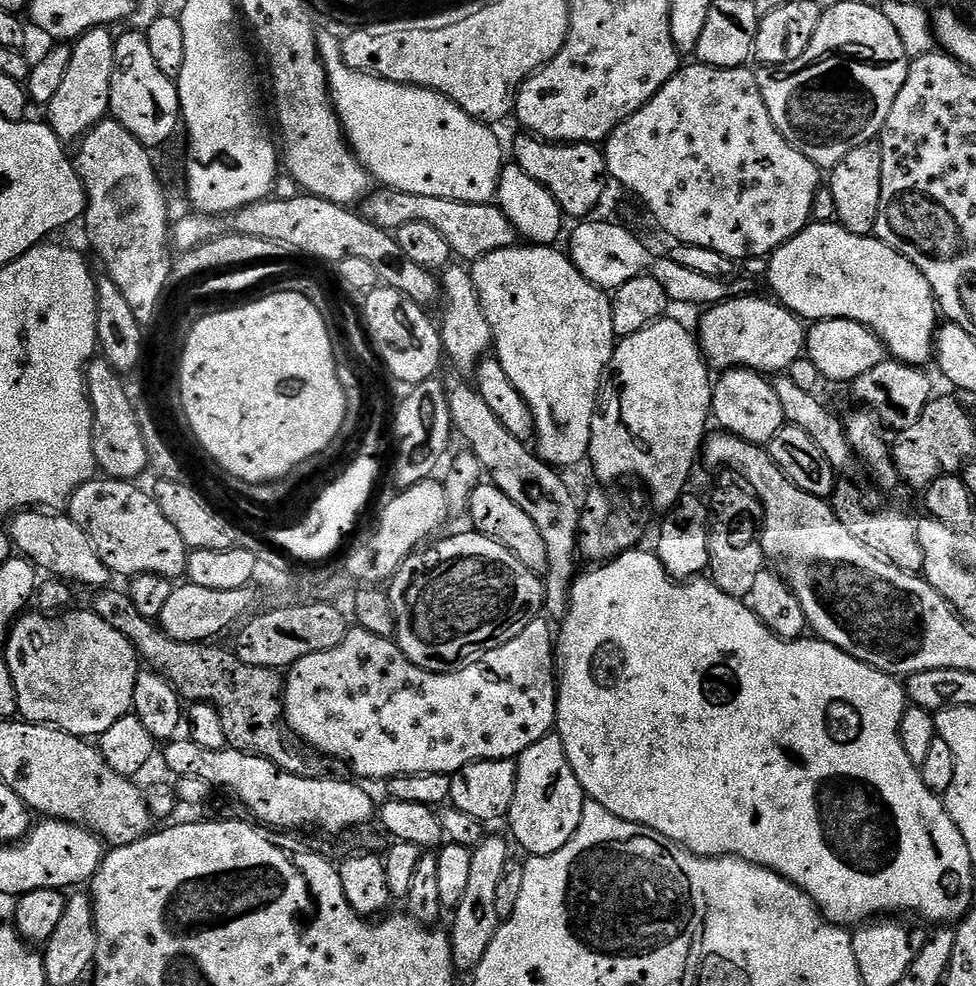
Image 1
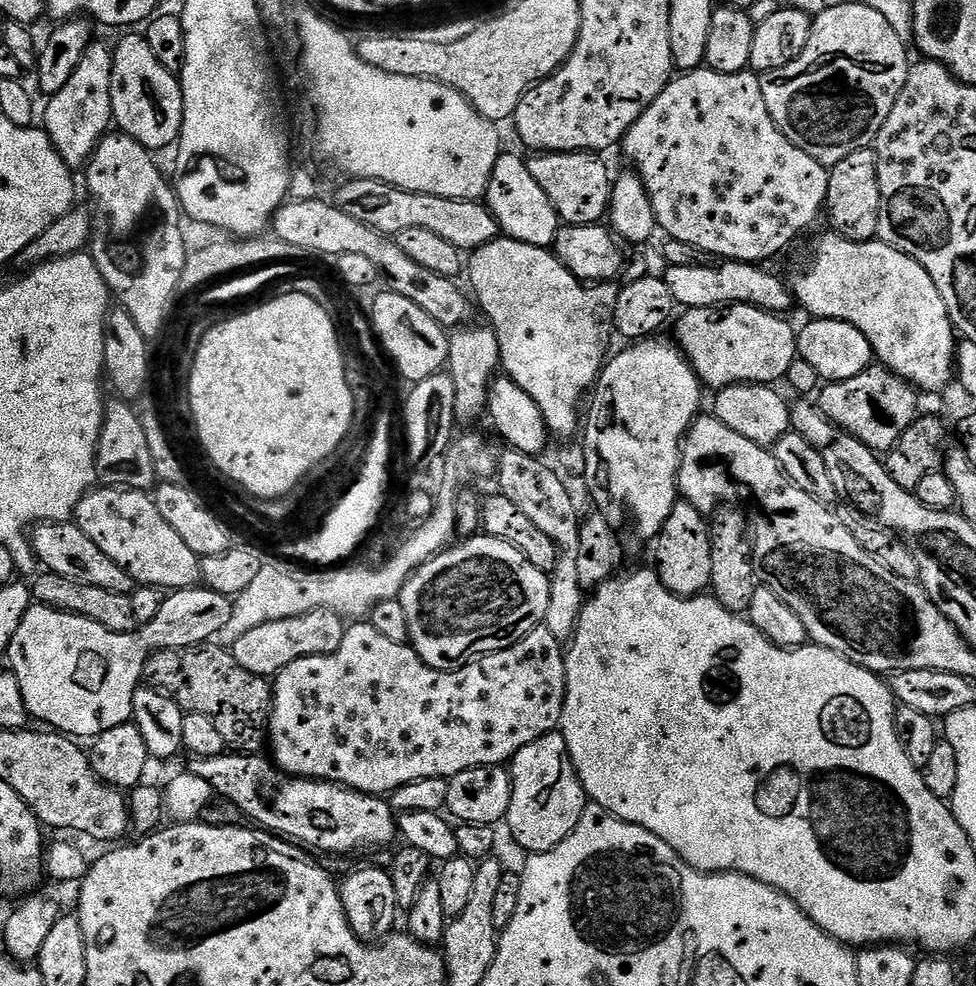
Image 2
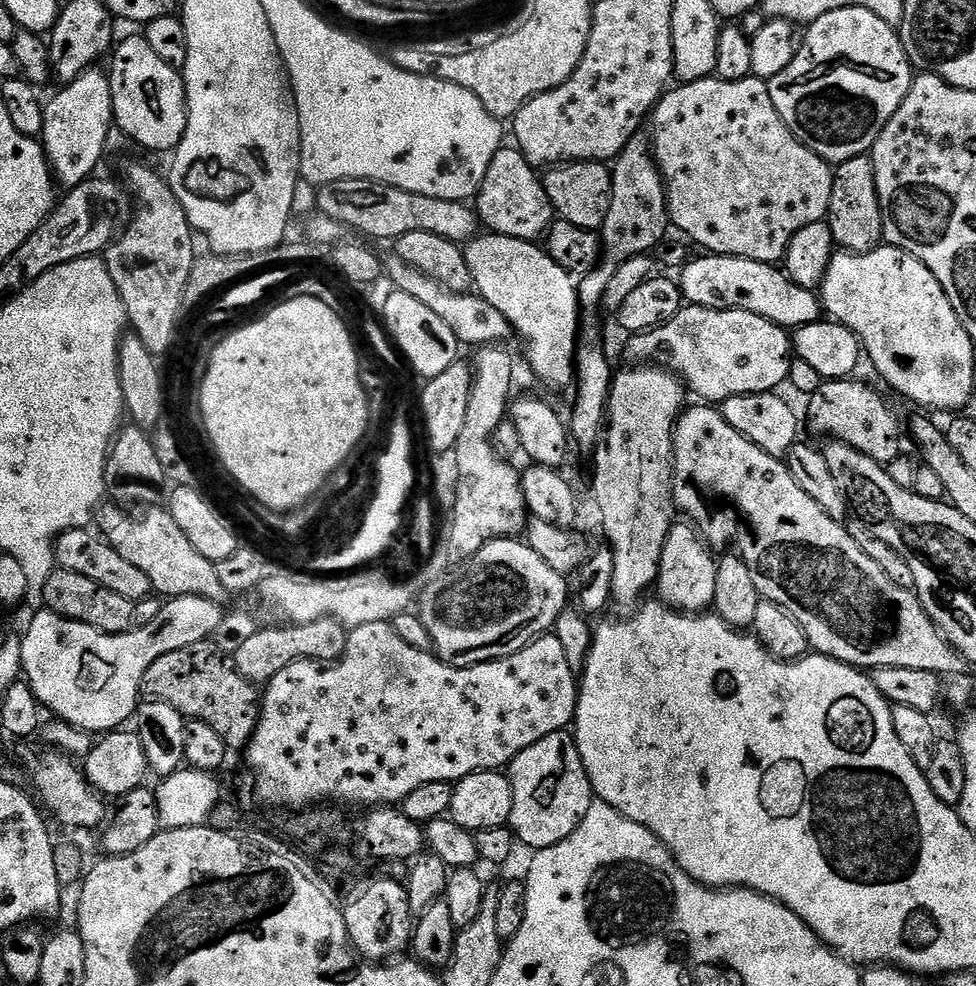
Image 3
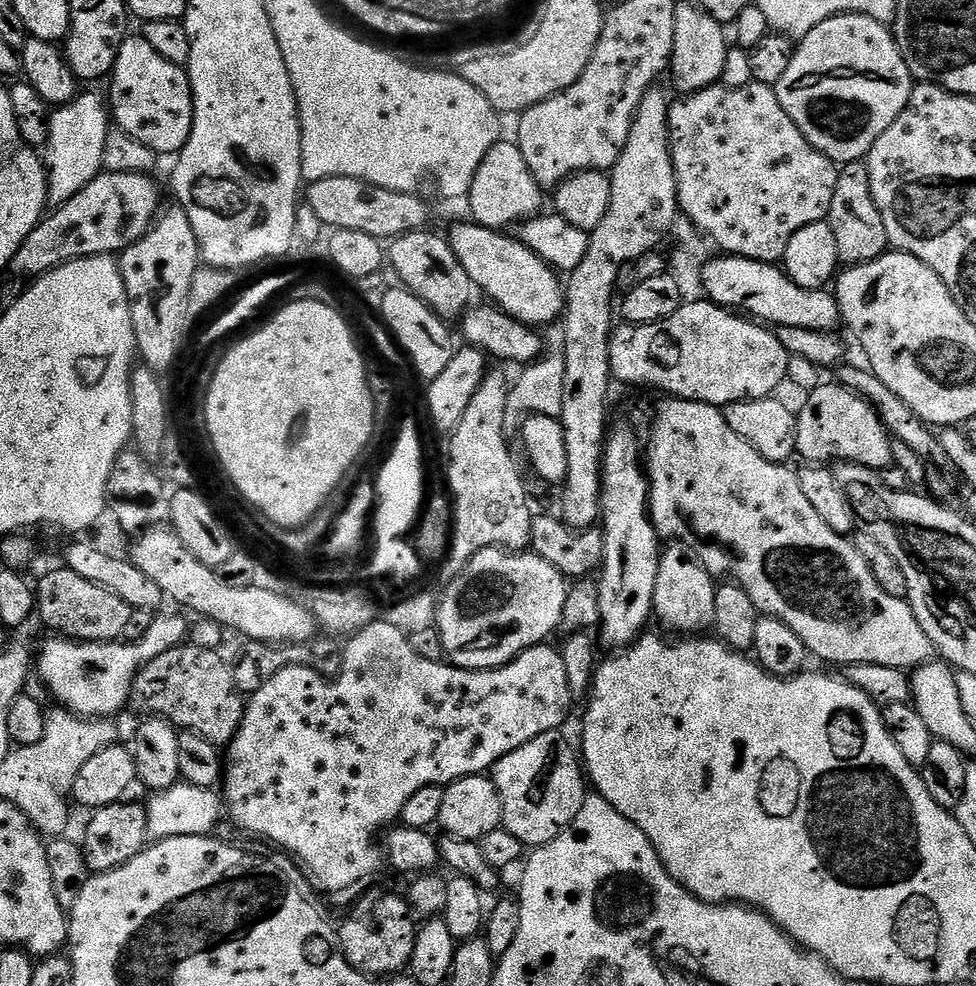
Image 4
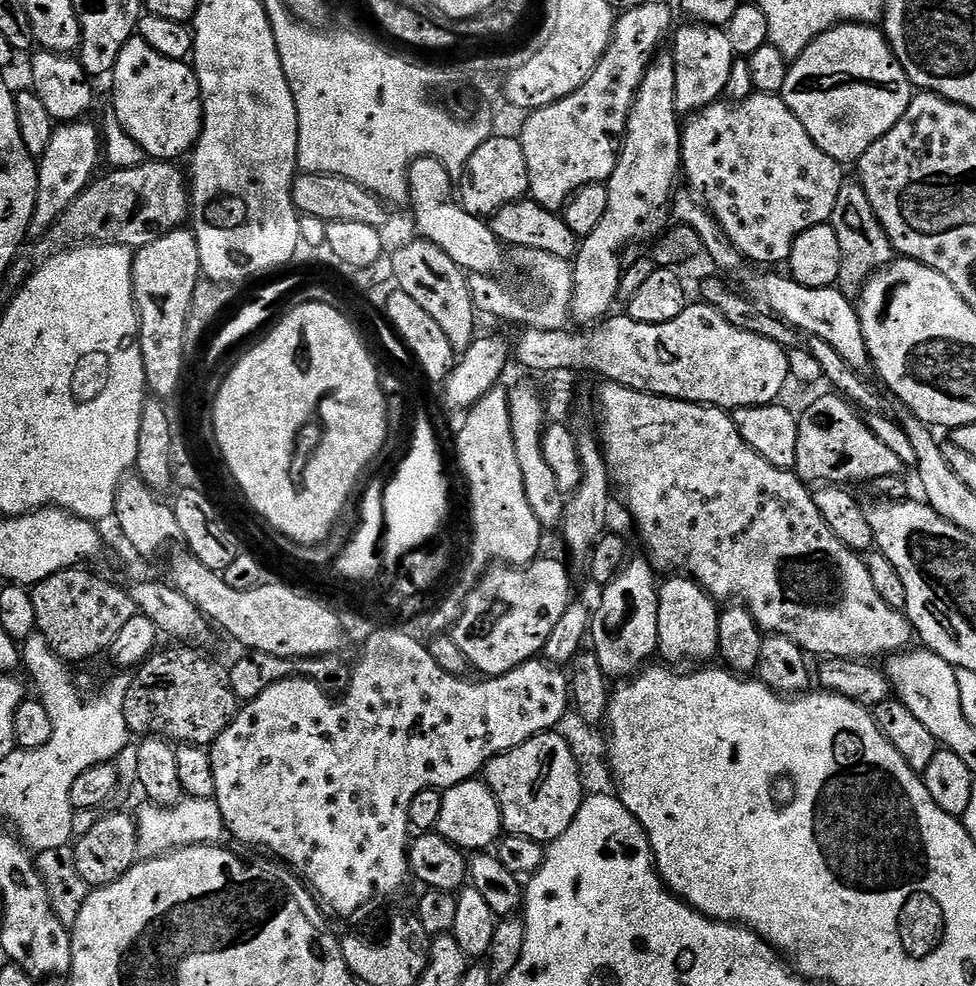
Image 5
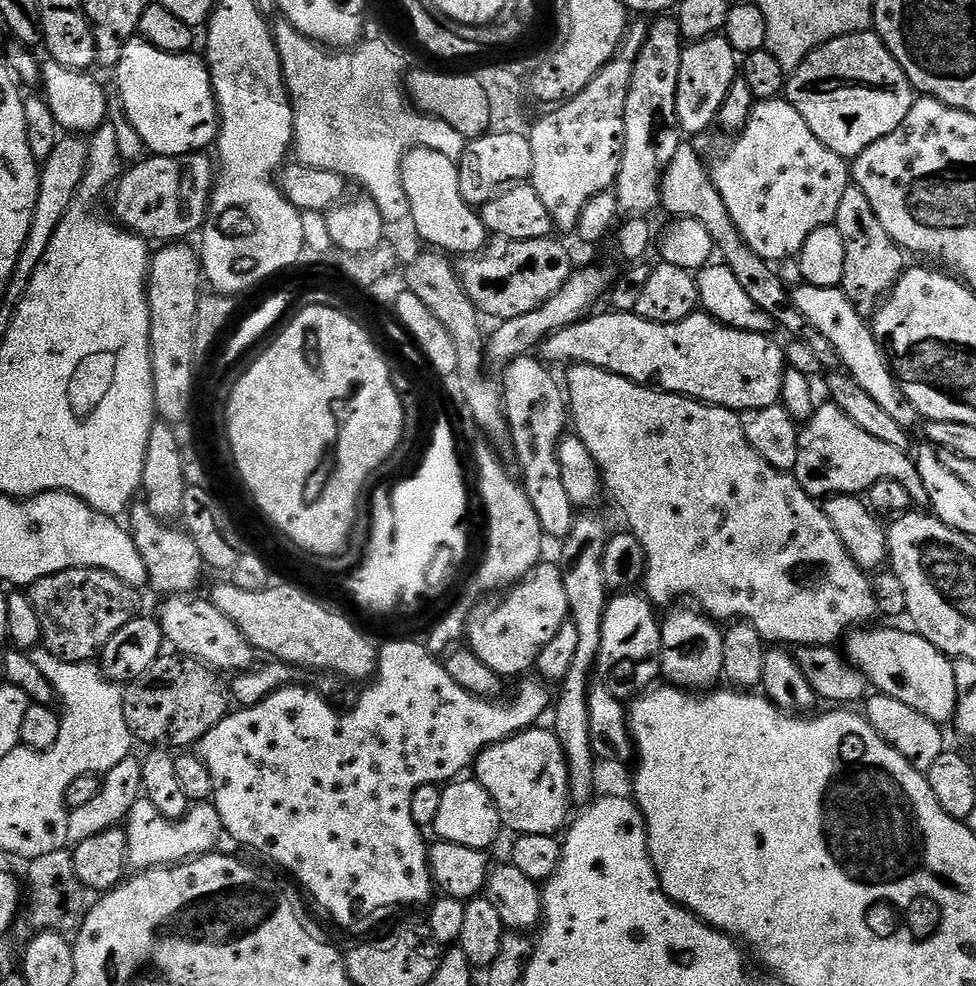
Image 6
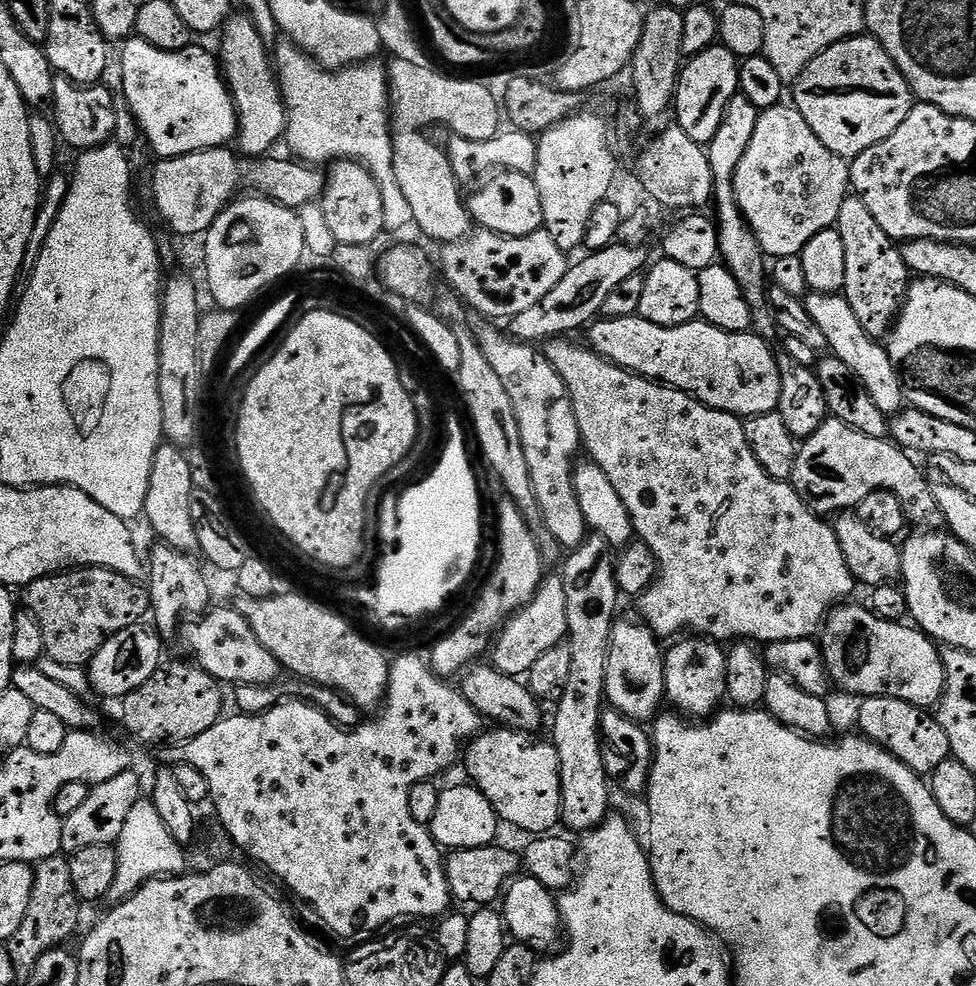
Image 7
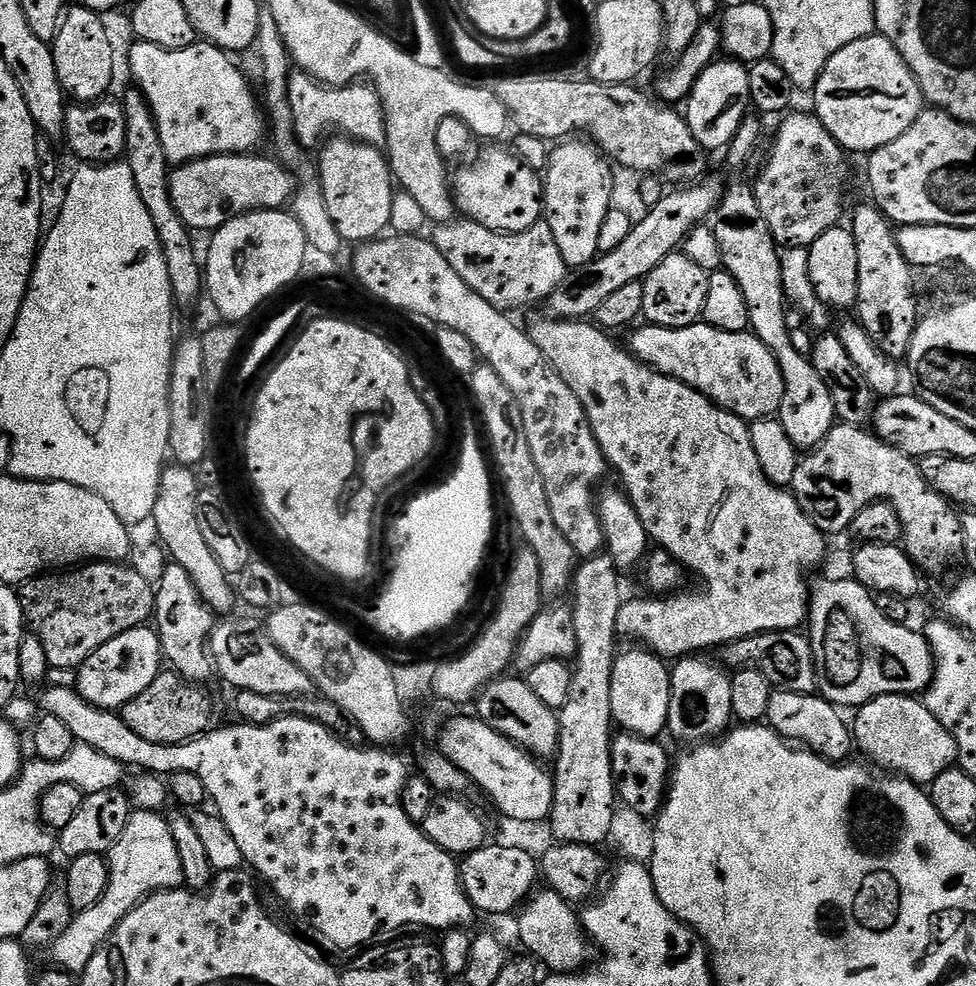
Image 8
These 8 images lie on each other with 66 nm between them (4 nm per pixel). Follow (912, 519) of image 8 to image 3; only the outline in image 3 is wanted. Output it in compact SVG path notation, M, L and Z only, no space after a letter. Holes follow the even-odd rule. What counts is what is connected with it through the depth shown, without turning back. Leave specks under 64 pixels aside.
M845 378L843 380L825 380L821 383L820 388L813 394L813 396L807 397L806 404L808 404L808 420L806 416L806 424L813 428L818 435L824 436L823 438L831 438L833 440L841 440L843 444L849 444L854 450L858 450L862 454L866 454L870 458L874 458L878 463L887 466L892 460L896 460L902 454L902 448L900 448L900 420L896 417L896 412L871 388L868 384L863 384L862 381L856 380L857 378Z

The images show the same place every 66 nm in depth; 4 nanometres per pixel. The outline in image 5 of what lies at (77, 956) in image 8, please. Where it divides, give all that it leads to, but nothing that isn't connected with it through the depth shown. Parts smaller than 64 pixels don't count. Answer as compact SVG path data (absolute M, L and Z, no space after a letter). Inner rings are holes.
M184 796L174 805L144 802L140 812L135 813L138 826L140 856L151 858L173 852L176 848L187 848L189 844L219 845L225 839L226 829L222 810L218 810L215 799Z

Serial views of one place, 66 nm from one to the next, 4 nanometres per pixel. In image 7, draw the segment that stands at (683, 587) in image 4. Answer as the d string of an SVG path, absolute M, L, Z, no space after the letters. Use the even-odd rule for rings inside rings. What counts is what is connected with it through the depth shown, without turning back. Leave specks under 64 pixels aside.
M680 638L673 644L676 645L672 649L669 647L664 654L667 703L672 703L677 708L673 709L684 718L711 717L723 705L720 703L725 703L728 694L725 649L717 641L707 638Z

